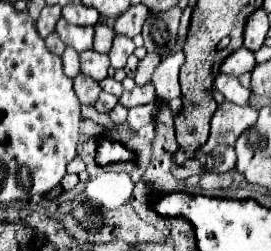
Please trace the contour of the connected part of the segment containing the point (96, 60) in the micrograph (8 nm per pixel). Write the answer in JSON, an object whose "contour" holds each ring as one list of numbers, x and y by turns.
{"contour":[[84,50,80,54,80,66,82,66,82,72,86,76,92,76,94,80,100,82,108,76,110,60,108,60,108,54,100,54,100,52,94,52,94,50]]}

